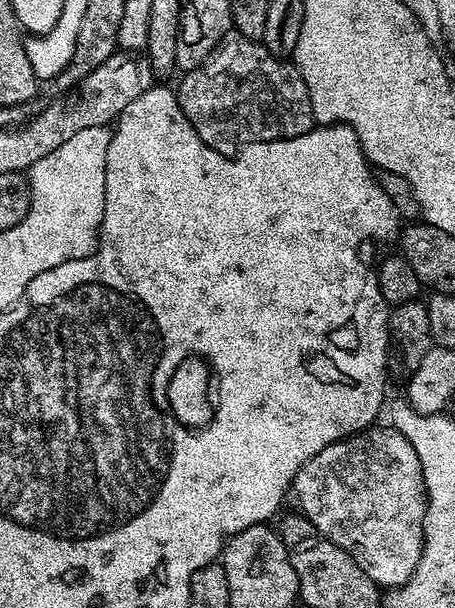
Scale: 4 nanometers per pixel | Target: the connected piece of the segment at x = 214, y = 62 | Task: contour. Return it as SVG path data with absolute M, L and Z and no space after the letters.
M229 32L204 63L181 78L183 80L176 84L178 105L184 110L188 122L192 122L196 134L200 134L203 142L213 148L221 149L226 146L222 144L245 146L256 142L287 140L315 127L308 86L300 74L298 65L281 56L273 56L265 44L249 40L239 32Z

